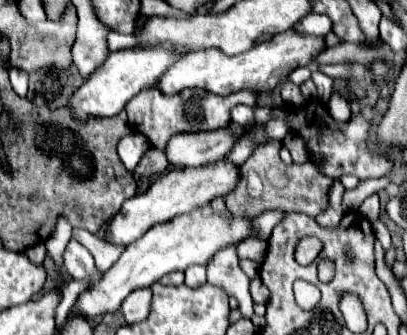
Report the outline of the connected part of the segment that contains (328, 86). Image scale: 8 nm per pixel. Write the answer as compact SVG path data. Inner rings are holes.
M312 70L312 82L316 84L316 90L318 90L318 100L322 100L322 104L328 102L330 94L332 94L332 88L334 88L334 80L326 74L322 74L320 70Z

